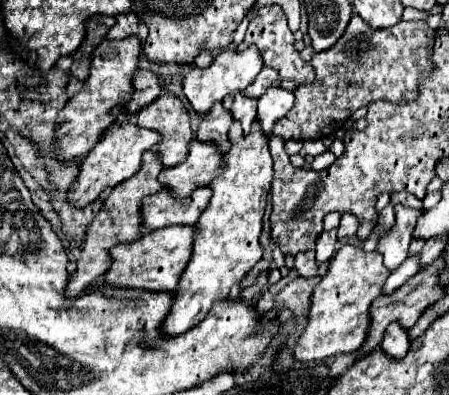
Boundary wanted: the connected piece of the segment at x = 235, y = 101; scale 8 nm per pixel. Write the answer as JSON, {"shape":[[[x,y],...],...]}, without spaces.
{"shape":[[[239,91],[237,95],[229,95],[229,99],[223,99],[225,105],[229,105],[229,111],[233,113],[235,119],[241,121],[243,131],[249,133],[251,123],[257,115],[257,99],[249,99],[243,91]]]}

